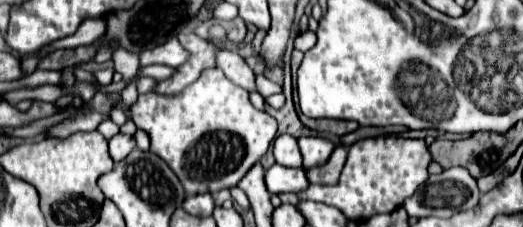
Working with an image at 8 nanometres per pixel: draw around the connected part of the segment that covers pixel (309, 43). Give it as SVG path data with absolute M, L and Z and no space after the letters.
M308 29L308 31L300 33L300 35L294 39L294 49L298 49L298 51L308 51L310 47L314 47L314 43L316 43L316 33Z

